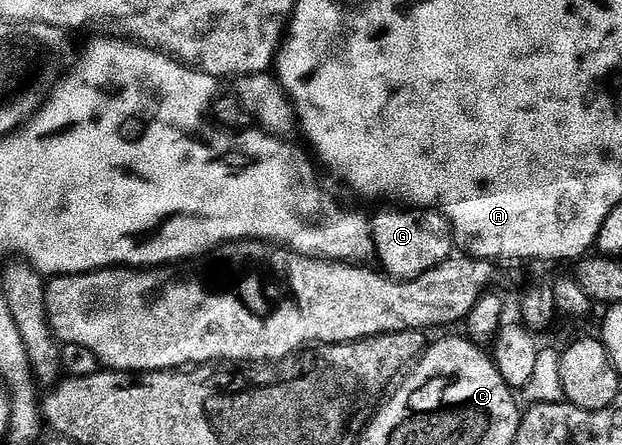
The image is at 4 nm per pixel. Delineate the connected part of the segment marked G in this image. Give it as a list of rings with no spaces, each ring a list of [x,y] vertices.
[[[404,208],[384,210],[373,219],[370,229],[374,235],[374,248],[380,252],[383,269],[397,282],[409,282],[438,264],[453,257],[454,227],[436,208]]]

